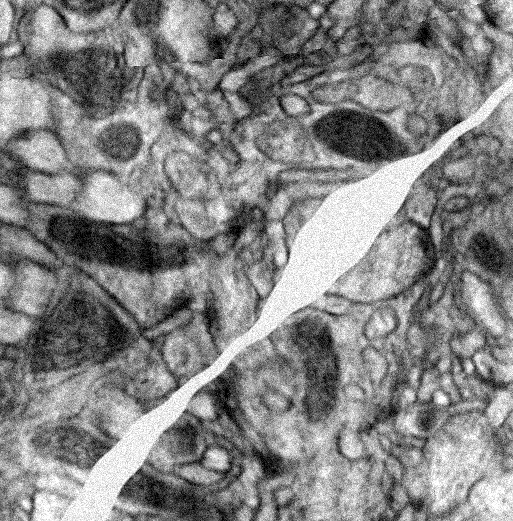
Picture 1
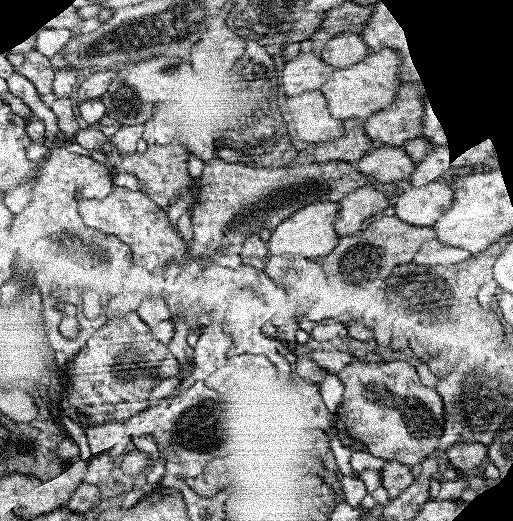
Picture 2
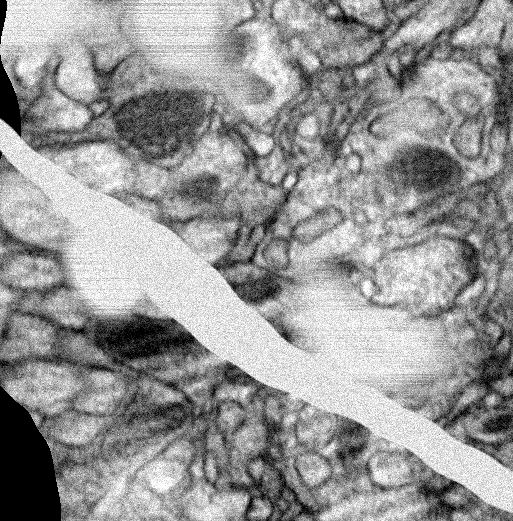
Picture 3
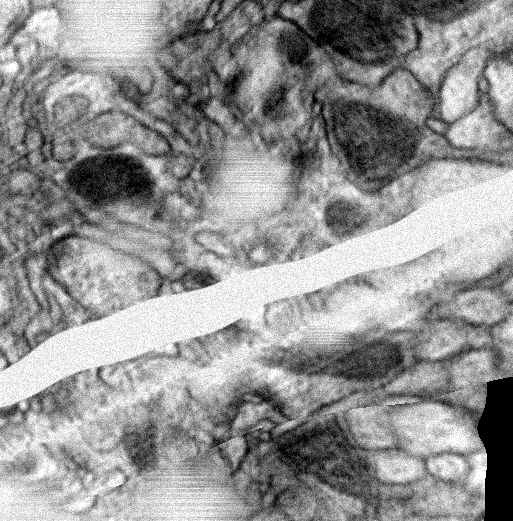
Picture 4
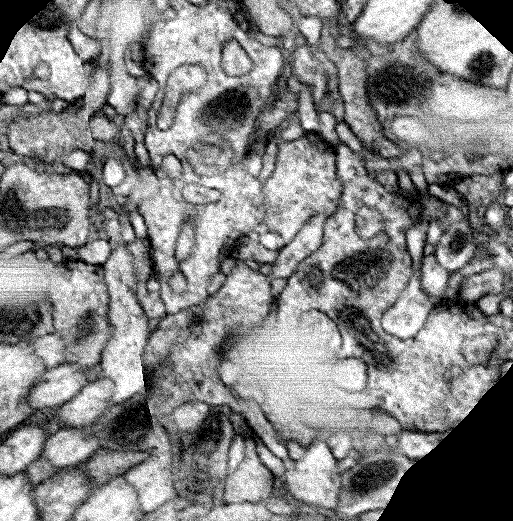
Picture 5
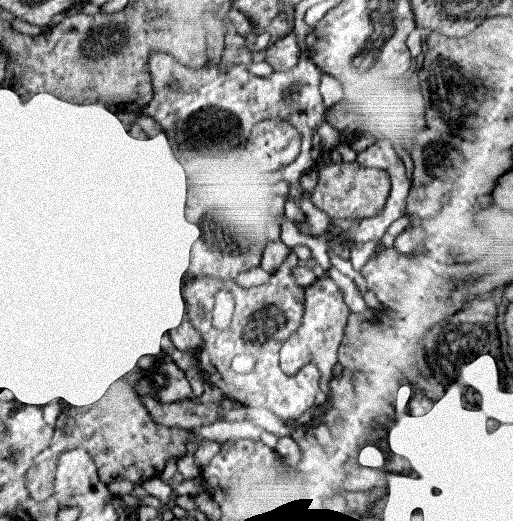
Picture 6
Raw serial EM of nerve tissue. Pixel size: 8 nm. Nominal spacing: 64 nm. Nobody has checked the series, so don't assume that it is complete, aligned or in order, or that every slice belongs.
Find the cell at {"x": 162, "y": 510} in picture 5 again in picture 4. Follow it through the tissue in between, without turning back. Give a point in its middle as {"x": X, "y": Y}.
{"x": 397, "y": 466}

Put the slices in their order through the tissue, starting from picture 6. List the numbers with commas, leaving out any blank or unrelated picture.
6, 2, 1, 4, 3, 5

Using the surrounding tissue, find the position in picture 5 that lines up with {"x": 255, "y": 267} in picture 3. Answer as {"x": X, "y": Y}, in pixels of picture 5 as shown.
{"x": 174, "y": 314}

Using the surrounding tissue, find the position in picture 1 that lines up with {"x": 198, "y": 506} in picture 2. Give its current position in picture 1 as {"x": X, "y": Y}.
{"x": 421, "y": 87}

